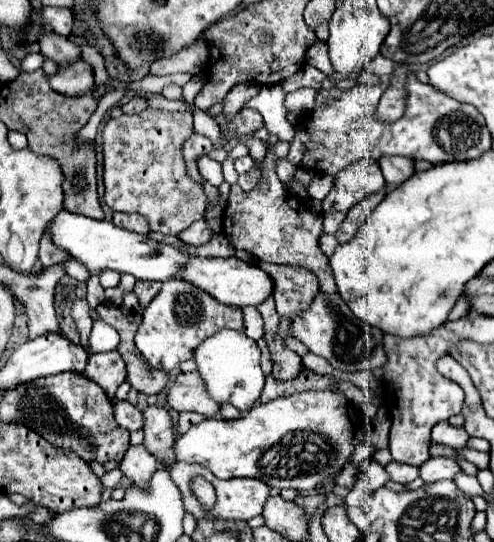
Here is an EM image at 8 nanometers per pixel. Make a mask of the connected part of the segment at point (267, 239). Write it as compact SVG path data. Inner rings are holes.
M278 141L266 155L266 175L252 191L242 191L234 184L231 186L230 199L224 209L224 233L230 237L232 245L242 251L250 251L260 261L278 263L278 265L296 265L312 271L320 281L322 293L336 293L332 273L328 269L328 257L320 251L318 239L324 233L322 213L312 213L298 197L294 197L274 171L274 155L288 155L290 145Z

